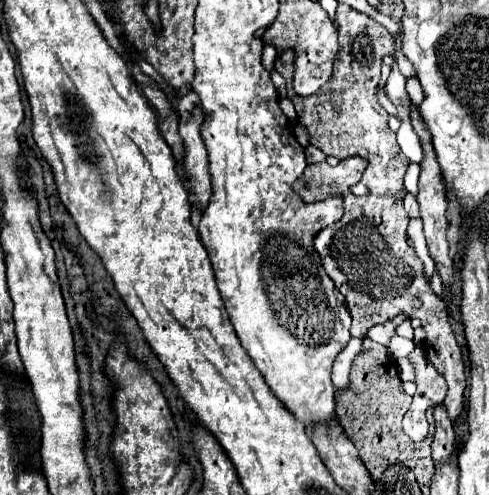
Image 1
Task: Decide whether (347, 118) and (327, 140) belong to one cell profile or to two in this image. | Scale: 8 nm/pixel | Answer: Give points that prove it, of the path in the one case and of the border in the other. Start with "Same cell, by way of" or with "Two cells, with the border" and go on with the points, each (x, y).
Same cell, by way of (325, 131)

